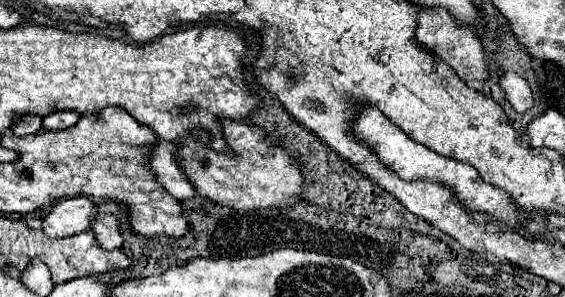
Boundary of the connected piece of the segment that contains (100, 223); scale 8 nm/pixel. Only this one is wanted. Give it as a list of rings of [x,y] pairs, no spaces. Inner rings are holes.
[[[108,201],[106,203],[106,211],[100,215],[100,205],[96,205],[98,215],[94,217],[94,221],[90,223],[90,229],[96,235],[96,241],[102,245],[102,249],[118,249],[122,247],[122,233],[120,233],[120,215],[122,209],[118,203]]]

